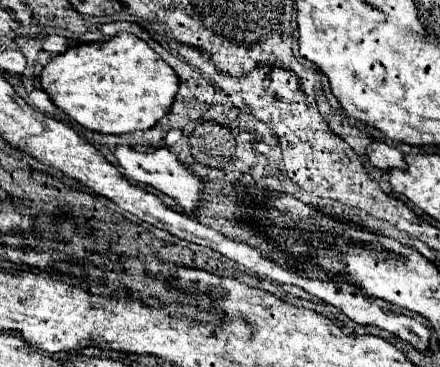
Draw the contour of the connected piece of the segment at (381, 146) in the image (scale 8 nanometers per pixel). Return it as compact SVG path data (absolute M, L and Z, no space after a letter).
M373 141L369 147L367 147L367 159L373 167L377 169L405 169L405 159L403 159L403 153L395 147L389 147L387 143L381 143L381 141Z

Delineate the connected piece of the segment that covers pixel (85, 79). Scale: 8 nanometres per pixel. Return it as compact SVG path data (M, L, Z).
M121 31L105 43L71 45L41 71L41 89L81 127L97 133L123 135L151 129L169 113L179 79L175 71L139 37Z

